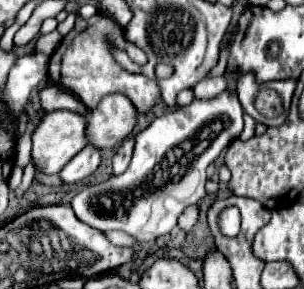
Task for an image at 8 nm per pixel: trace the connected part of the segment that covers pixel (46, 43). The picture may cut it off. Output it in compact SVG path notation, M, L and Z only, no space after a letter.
M51 31L51 33L47 33L47 35L39 35L39 39L35 41L35 47L33 47L31 51L27 51L27 53L37 53L37 51L41 51L41 53L45 53L45 55L51 55L51 53L57 49L59 41L61 41L61 35L59 35L57 31Z

